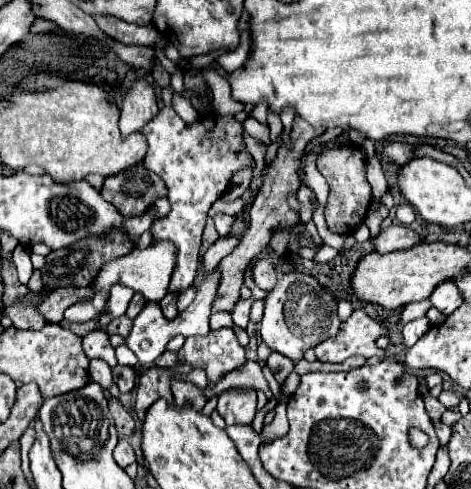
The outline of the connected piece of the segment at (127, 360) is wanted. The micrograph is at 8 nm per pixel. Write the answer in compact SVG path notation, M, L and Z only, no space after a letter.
M125 343L117 347L117 361L119 361L121 365L137 365L135 353L131 353L131 351L125 347Z

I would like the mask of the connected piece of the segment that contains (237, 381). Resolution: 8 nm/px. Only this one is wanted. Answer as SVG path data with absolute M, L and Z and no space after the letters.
M247 360L241 367L226 374L214 388L206 387L204 391L207 399L210 399L231 387L253 387L255 390L262 390L268 400L273 397L262 373L262 367L252 360Z

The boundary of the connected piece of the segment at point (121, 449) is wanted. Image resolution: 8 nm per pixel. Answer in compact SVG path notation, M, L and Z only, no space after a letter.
M121 439L119 445L115 447L115 461L117 461L117 465L123 467L123 469L125 469L127 465L131 465L131 463L137 461L135 451L133 451L133 447L131 447L131 443L129 443L127 439Z

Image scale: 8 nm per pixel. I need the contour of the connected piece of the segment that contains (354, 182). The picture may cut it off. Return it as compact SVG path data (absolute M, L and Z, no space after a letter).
M343 145L333 151L323 151L317 157L317 169L329 181L329 199L325 209L329 231L339 235L351 235L355 231L355 225L359 225L365 219L369 203L371 203L371 187L369 187L369 181L365 179L363 151L357 145Z

